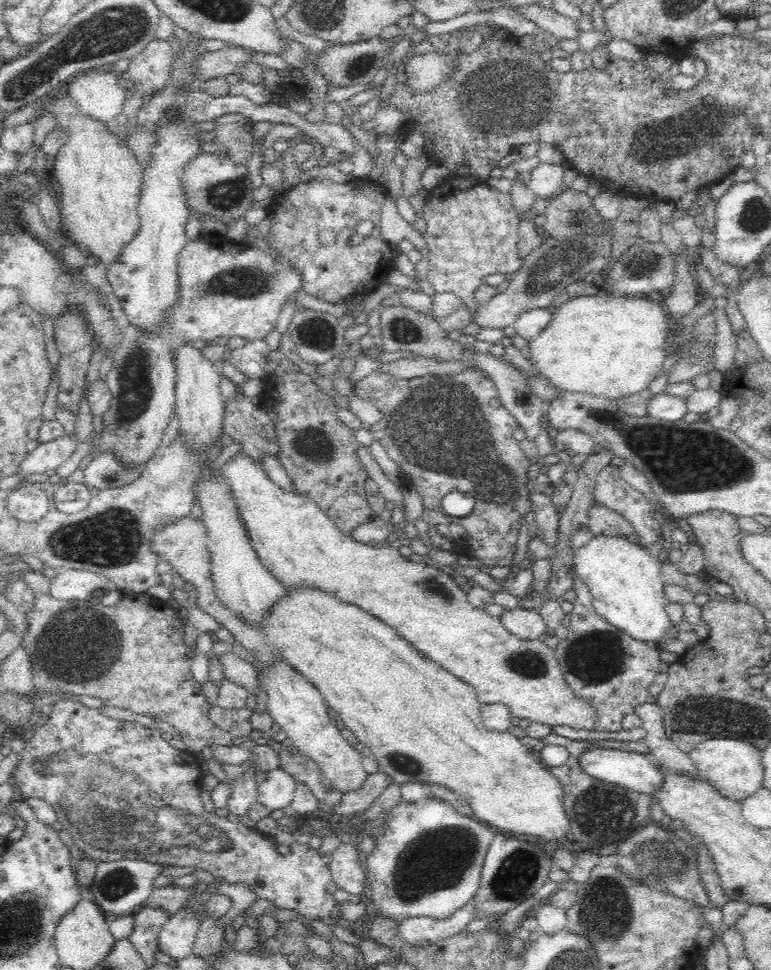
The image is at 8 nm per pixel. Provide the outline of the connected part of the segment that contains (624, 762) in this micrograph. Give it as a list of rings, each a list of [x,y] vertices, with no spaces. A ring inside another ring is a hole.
[[[590,746],[590,750],[586,750],[578,756],[578,767],[594,779],[631,788],[644,794],[650,795],[650,792],[660,784],[660,771],[656,769],[656,765],[651,759],[636,752]]]

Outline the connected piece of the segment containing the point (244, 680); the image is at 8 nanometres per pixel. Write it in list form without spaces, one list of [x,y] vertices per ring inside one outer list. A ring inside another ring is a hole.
[[[232,651],[216,656],[225,675],[225,678],[232,683],[238,684],[248,690],[249,694],[258,692],[258,670],[254,664],[245,661]]]

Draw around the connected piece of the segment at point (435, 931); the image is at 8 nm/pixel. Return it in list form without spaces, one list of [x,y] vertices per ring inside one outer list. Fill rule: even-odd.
[[[472,896],[458,910],[444,918],[418,916],[404,919],[401,924],[401,936],[410,944],[436,942],[466,928],[476,915],[478,915],[477,900]]]

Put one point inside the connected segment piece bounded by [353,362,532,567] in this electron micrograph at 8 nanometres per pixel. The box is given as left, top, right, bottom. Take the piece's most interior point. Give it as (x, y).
(449, 432)

